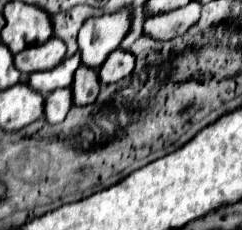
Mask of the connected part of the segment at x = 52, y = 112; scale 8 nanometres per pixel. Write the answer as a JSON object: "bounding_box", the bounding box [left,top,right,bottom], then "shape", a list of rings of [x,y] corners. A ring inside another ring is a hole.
{"bounding_box":[45,87,73,123],"shape":[[[69,87],[53,91],[45,99],[45,119],[49,123],[61,123],[71,107],[73,107],[73,103],[71,103],[71,89]]]}

